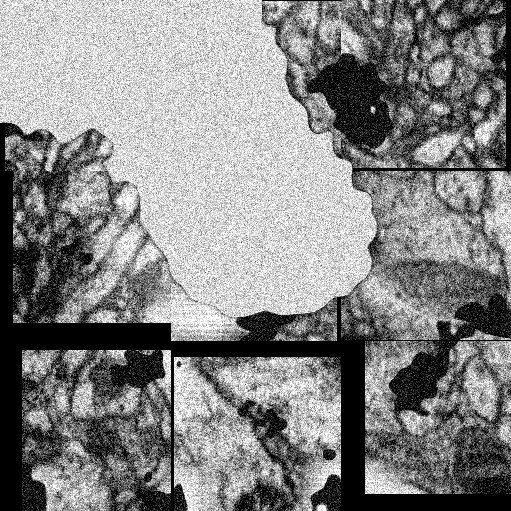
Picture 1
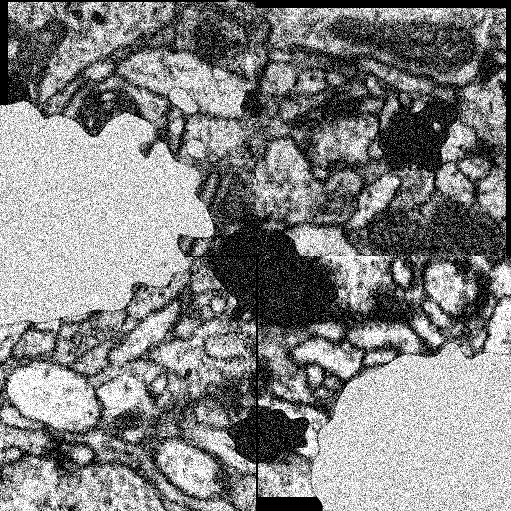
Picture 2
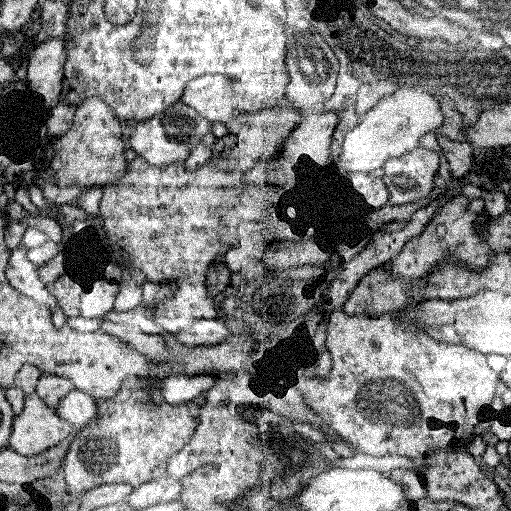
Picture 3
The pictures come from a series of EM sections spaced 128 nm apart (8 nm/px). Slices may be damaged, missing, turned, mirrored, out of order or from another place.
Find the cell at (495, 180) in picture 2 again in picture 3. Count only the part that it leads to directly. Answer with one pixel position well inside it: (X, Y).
(37, 429)

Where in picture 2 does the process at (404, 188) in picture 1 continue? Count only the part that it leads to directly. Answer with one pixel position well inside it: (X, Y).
(435, 19)

